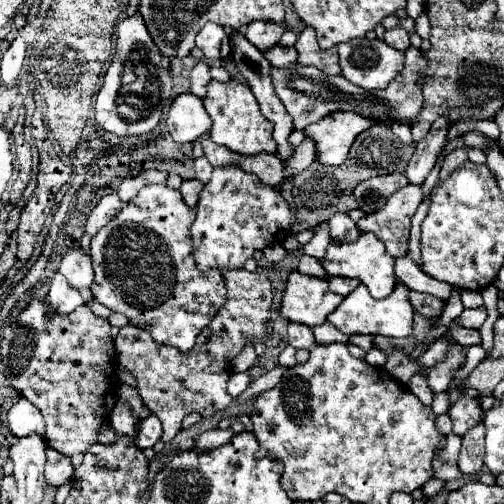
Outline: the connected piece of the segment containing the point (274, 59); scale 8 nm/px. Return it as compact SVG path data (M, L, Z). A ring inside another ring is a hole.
M277 44L277 46L269 48L269 50L263 52L263 54L265 54L265 58L267 58L273 66L277 66L277 68L285 68L285 66L297 62L297 50L295 50L293 46L283 48L283 46Z

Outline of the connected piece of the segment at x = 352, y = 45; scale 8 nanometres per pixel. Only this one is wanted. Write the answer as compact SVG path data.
M355 38L339 46L339 64L341 74L351 84L375 92L383 90L403 70L405 56L383 40Z

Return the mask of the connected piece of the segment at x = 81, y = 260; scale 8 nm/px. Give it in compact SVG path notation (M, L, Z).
M69 250L59 264L59 272L77 290L87 290L93 282L91 258L83 250Z

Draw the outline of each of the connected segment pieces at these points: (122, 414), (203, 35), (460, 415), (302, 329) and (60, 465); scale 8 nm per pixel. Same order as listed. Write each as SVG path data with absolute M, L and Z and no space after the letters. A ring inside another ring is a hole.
M115 404L113 412L111 412L111 424L115 428L117 434L127 434L131 438L135 438L135 424L139 418L135 418L129 410L127 404Z
M209 22L205 24L199 34L197 34L197 46L203 50L203 54L207 58L225 58L231 54L231 46L229 46L229 38L223 26Z
M459 398L451 406L449 416L453 422L453 432L459 436L465 436L465 432L469 432L469 428L473 428L475 424L481 422L483 412L473 398Z
M289 324L289 344L293 348L313 348L315 346L315 338L313 338L313 332L309 326L303 326L303 324Z
M47 448L47 464L45 464L45 482L49 486L61 486L73 478L73 464L69 456L59 454L53 448Z

